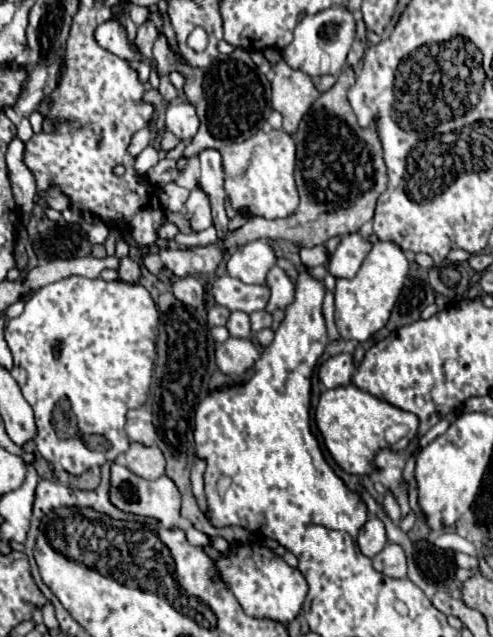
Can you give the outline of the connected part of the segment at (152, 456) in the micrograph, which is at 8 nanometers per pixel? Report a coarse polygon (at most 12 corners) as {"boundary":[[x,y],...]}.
{"boundary":[[131,444],[121,464],[145,480],[165,474],[157,446]]}

